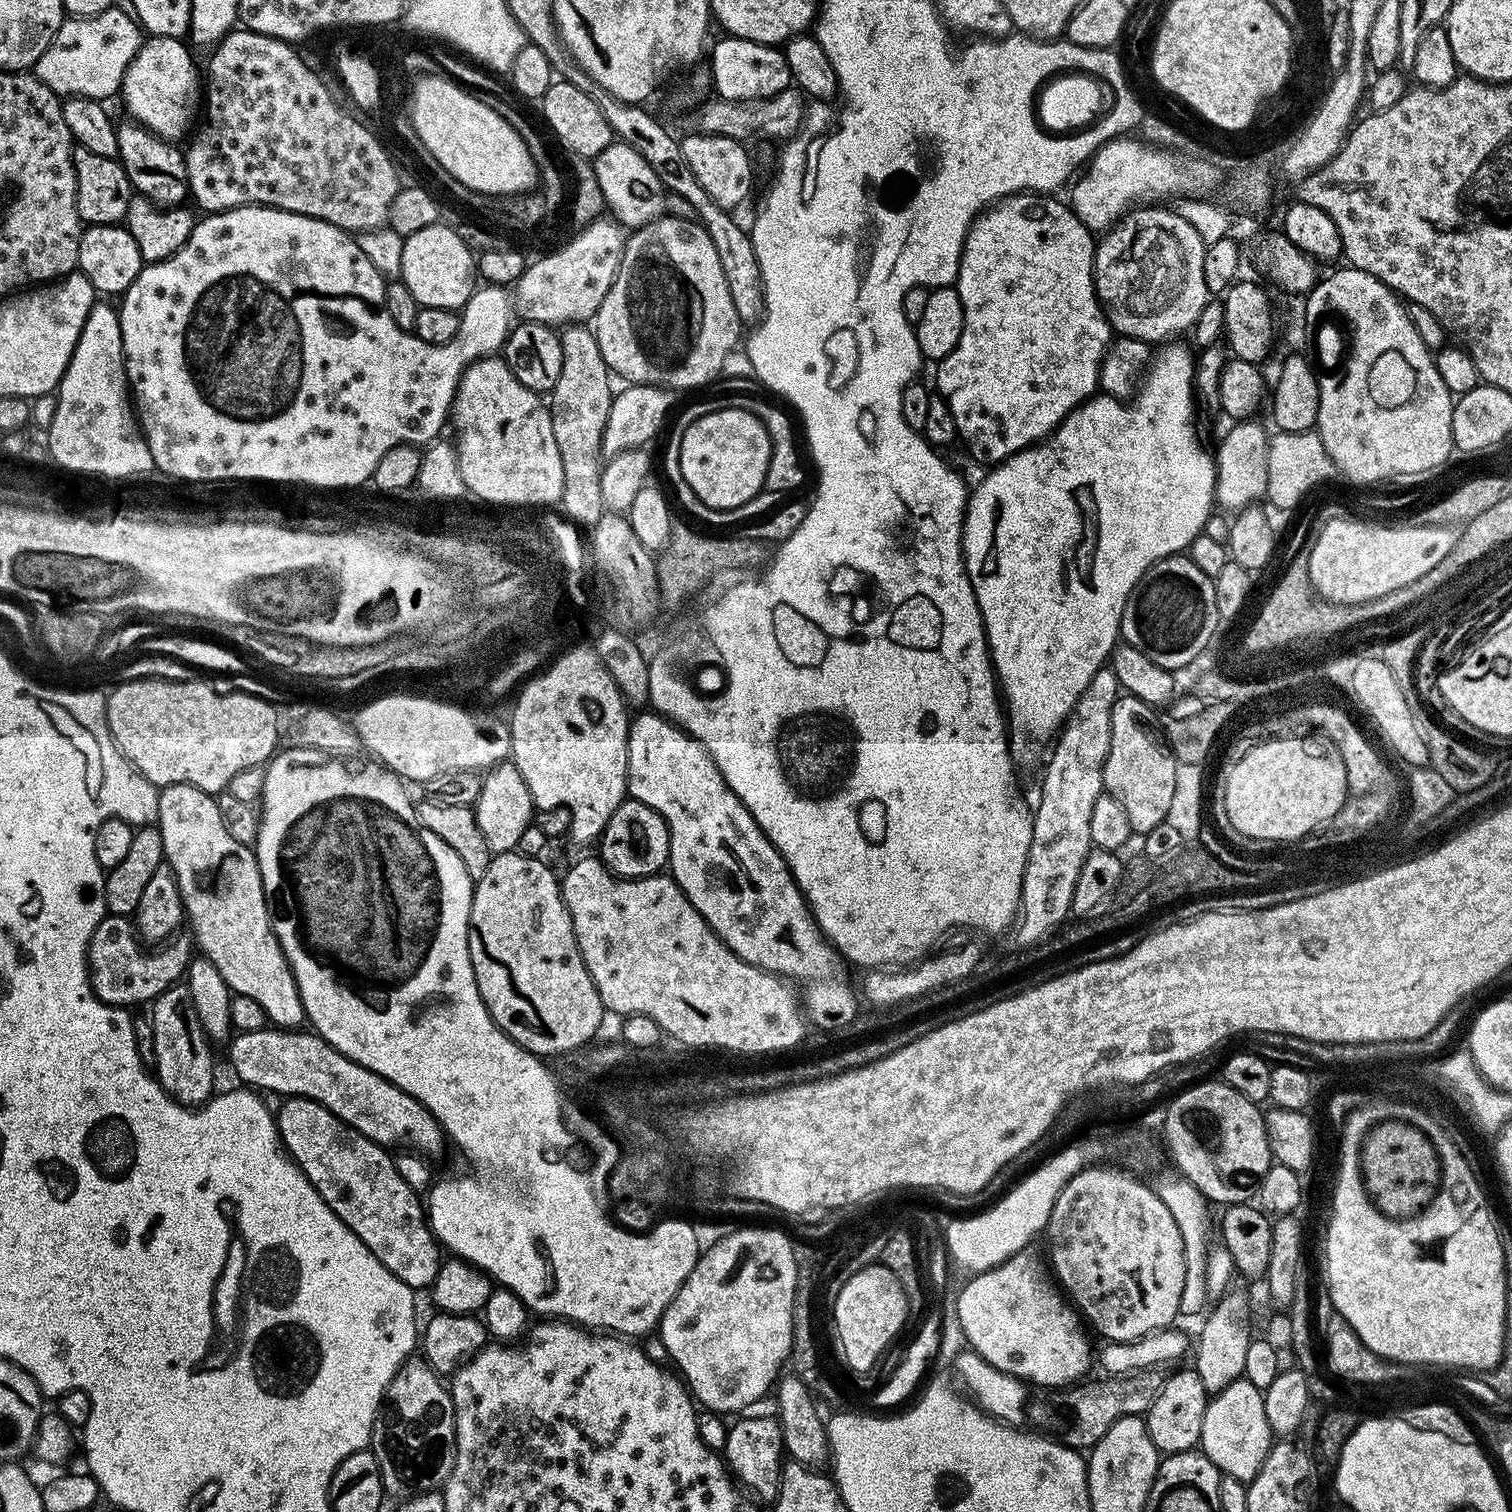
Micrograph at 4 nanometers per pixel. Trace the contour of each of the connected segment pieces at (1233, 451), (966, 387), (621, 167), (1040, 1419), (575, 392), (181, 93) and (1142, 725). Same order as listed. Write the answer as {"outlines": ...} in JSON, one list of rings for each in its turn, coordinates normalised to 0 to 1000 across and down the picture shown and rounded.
{"outlines":[[[[826,276],[814,281],[815,284],[810,288],[807,297],[803,299],[804,308],[804,325],[803,331],[805,334],[813,336],[817,340],[826,334],[830,334],[839,325],[839,292],[839,286],[836,286],[833,280]]],[[[673,128],[665,130],[658,136],[648,141],[638,158],[638,165],[635,169],[635,178],[632,182],[632,194],[636,197],[638,206],[638,218],[636,224],[634,224],[634,229],[624,238],[618,241],[618,259],[627,269],[627,272],[632,280],[634,290],[640,293],[640,299],[646,304],[649,304],[653,308],[659,308],[677,296],[681,296],[688,292],[693,290],[698,286],[698,282],[714,269],[718,265],[726,261],[727,245],[729,239],[730,233],[737,225],[735,216],[730,210],[730,204],[725,196],[725,188],[722,185],[722,174],[725,170],[726,159],[724,154],[713,145],[706,134],[704,135],[696,128]]],[[[405,94],[393,104],[396,122],[398,124],[399,134],[407,145],[413,151],[420,152],[437,145],[440,140],[440,125],[439,121],[430,112],[430,109],[422,99],[415,95]]],[[[767,904],[760,905],[751,909],[741,909],[740,911],[736,912],[738,913],[736,915],[725,915],[722,918],[722,921],[716,921],[714,927],[710,931],[705,932],[704,937],[694,927],[684,927],[685,925],[683,925],[679,929],[679,939],[681,942],[683,942],[683,943],[682,942],[683,945],[695,948],[706,958],[722,959],[741,937],[756,937],[759,935],[761,930],[763,930],[763,925],[766,925],[771,912],[771,905]]],[[[375,215],[370,223],[372,226],[372,245],[364,258],[362,271],[366,291],[372,302],[372,329],[370,335],[380,347],[391,349],[400,337],[397,331],[397,311],[401,277],[406,261],[406,257],[403,255],[405,249],[396,231],[394,222],[388,215]]],[[[99,23],[90,36],[89,39],[83,46],[82,54],[79,58],[79,63],[82,63],[82,71],[87,79],[95,85],[98,85],[103,90],[112,94],[119,94],[122,89],[125,89],[128,84],[127,79],[130,79],[131,72],[134,69],[134,50],[130,48],[130,42],[127,40],[128,32],[121,26],[116,24]]],[[[743,459],[737,464],[737,470],[734,472],[734,496],[730,505],[730,524],[736,526],[739,532],[742,533],[745,541],[747,542],[748,550],[757,552],[767,544],[772,543],[774,530],[776,528],[776,520],[779,515],[779,505],[776,500],[774,494],[767,490],[767,484],[762,477],[763,472],[759,466],[753,462]]]]}

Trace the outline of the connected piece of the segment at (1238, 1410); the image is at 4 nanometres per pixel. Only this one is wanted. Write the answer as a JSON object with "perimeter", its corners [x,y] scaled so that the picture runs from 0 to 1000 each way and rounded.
{"perimeter":[[[821,911],[813,914],[813,917],[811,917],[811,919],[804,921],[800,925],[798,935],[795,938],[795,948],[794,949],[793,957],[809,976],[815,976],[823,980],[828,979],[832,975],[837,962],[841,958],[842,954],[843,948],[840,940],[837,940],[835,920],[832,917],[828,916],[825,912]]]}

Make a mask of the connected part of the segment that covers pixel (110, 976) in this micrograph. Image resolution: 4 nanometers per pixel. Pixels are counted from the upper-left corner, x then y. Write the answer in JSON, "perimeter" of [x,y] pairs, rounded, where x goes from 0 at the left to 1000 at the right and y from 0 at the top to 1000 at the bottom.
{"perimeter":[[[69,606],[67,610],[65,610],[65,615],[62,615],[58,624],[58,647],[64,661],[73,664],[75,667],[85,668],[87,664],[95,664],[105,659],[99,669],[101,706],[109,722],[122,732],[132,732],[142,724],[140,698],[134,681],[129,670],[125,668],[124,655],[120,652],[110,655],[118,646],[120,647],[124,644],[128,634],[126,618],[117,618],[108,626],[96,628],[90,618],[88,609],[83,606]]]}

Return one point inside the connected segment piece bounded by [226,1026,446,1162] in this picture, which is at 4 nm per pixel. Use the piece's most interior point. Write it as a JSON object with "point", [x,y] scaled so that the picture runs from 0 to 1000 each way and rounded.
{"point":[196,703]}

